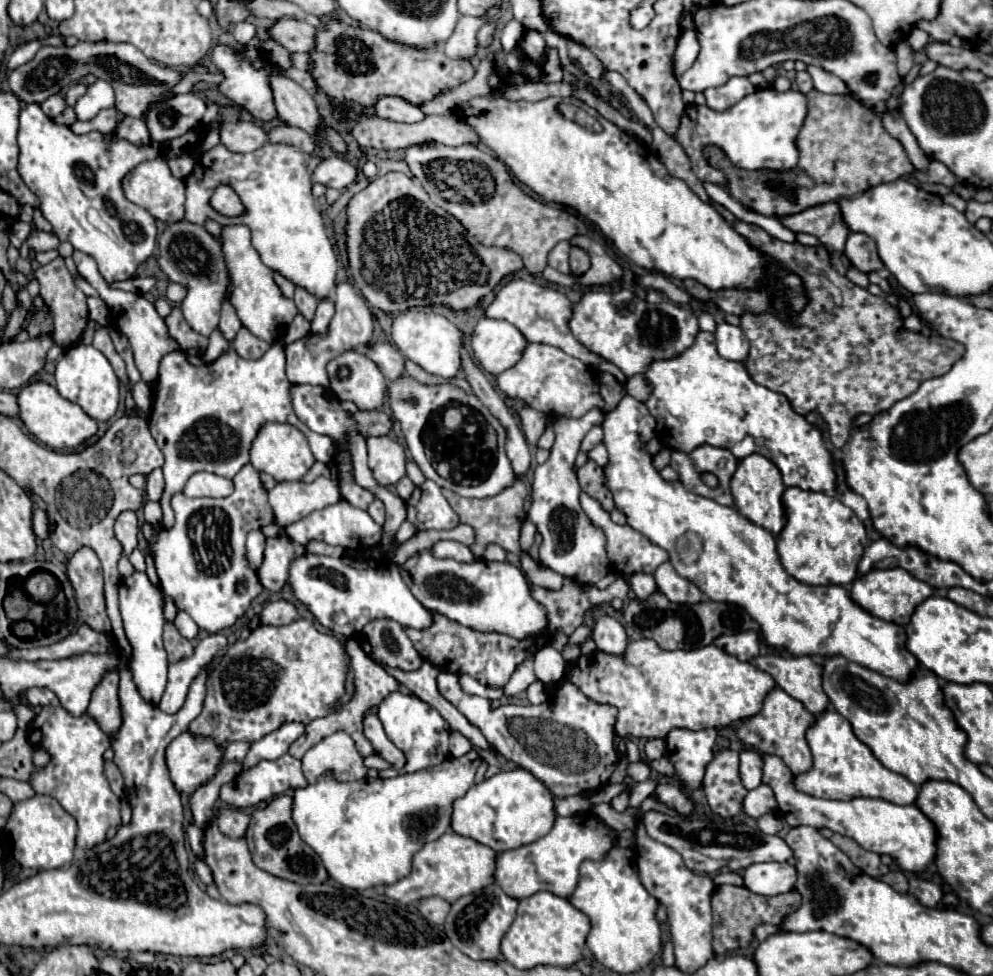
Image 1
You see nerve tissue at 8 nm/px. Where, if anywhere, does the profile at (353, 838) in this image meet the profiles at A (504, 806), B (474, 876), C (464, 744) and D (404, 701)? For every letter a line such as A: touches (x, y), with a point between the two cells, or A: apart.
A: touches (453, 804)
B: touches (413, 858)
C: touches (462, 755)
D: touches (414, 771)

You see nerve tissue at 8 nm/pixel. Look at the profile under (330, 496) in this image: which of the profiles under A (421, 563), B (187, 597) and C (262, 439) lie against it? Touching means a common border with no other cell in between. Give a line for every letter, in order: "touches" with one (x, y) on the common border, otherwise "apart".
A: apart
B: touches (270, 507)
C: touches (289, 481)

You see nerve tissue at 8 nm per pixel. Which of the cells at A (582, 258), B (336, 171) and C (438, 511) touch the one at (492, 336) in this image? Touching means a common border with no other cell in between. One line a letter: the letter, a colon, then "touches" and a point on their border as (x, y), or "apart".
A: apart
B: apart
C: apart

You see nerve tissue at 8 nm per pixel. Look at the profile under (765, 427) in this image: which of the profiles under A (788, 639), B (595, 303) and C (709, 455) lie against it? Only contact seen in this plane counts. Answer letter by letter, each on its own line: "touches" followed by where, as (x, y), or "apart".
A: touches (653, 417)
B: touches (672, 357)
C: touches (711, 445)

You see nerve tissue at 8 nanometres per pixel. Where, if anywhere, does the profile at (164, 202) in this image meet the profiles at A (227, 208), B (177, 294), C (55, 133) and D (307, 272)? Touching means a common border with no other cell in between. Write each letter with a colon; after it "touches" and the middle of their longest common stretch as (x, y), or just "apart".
A: apart
B: apart
C: touches (125, 194)
D: touches (185, 198)

